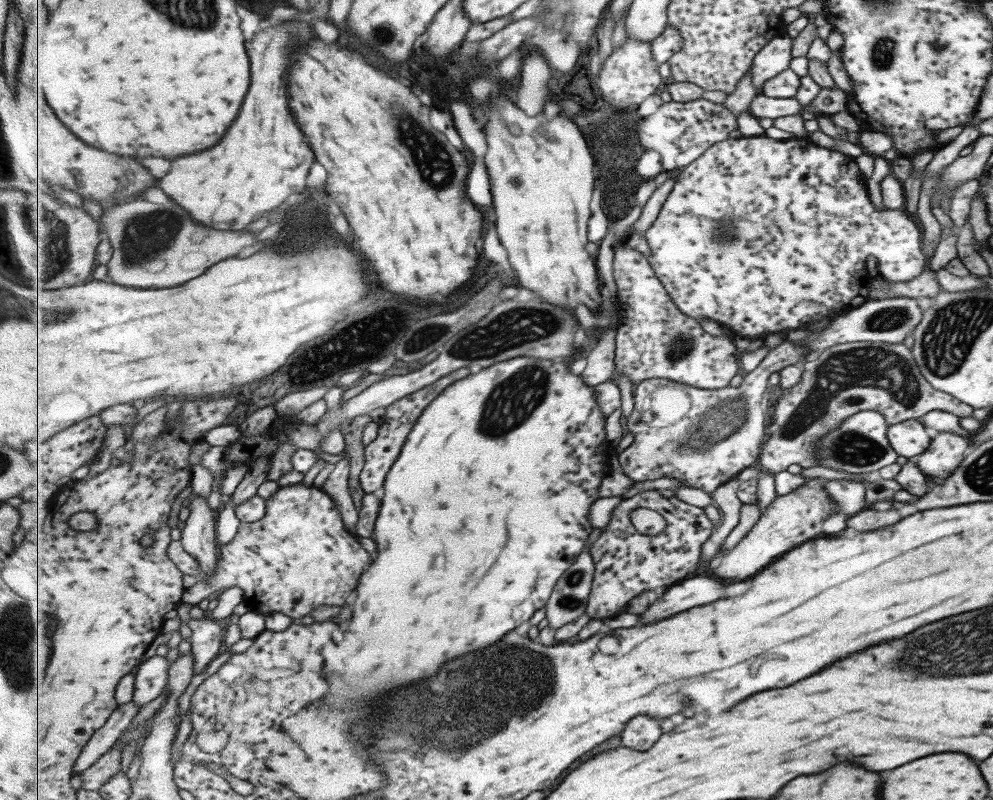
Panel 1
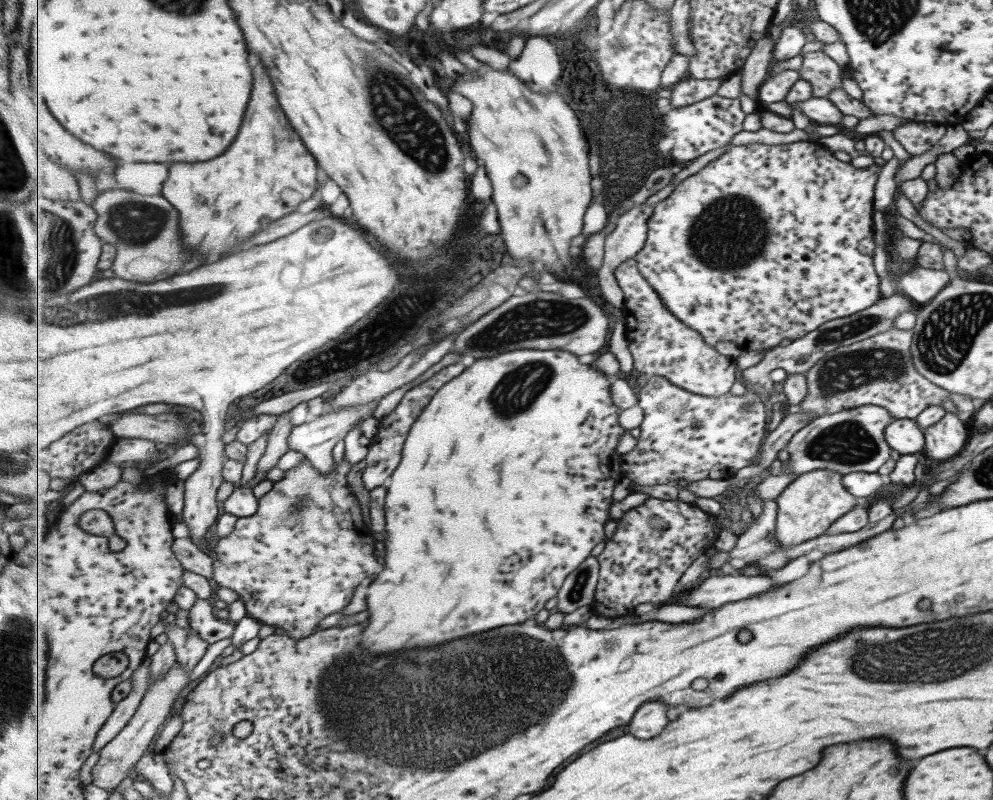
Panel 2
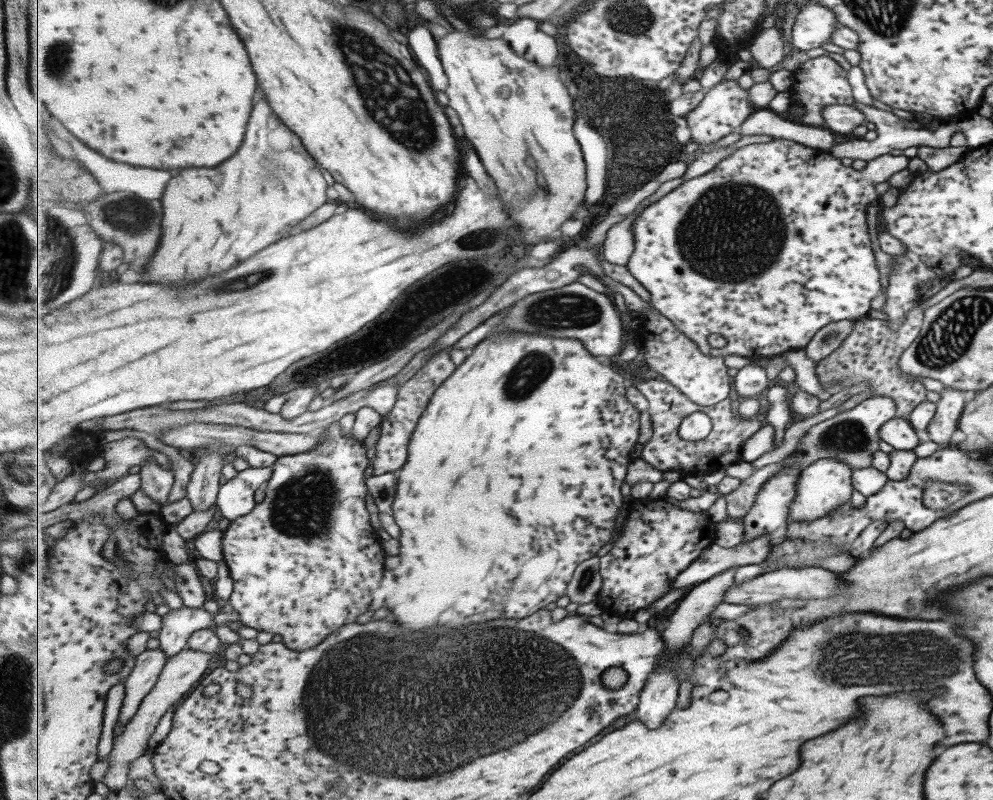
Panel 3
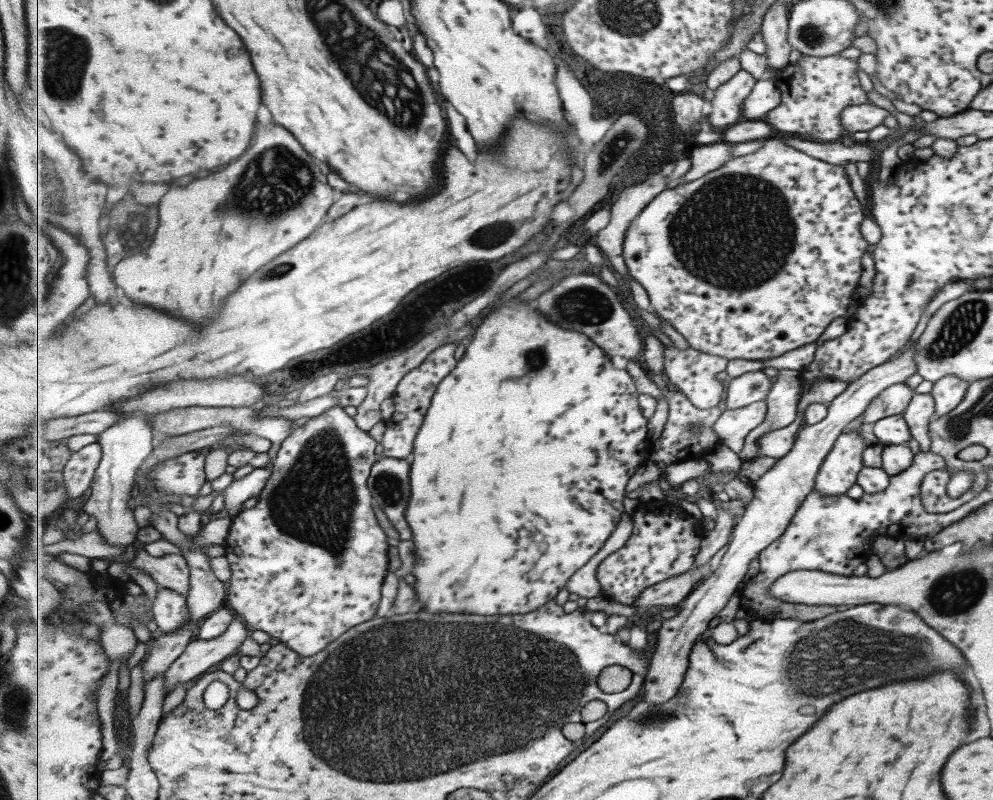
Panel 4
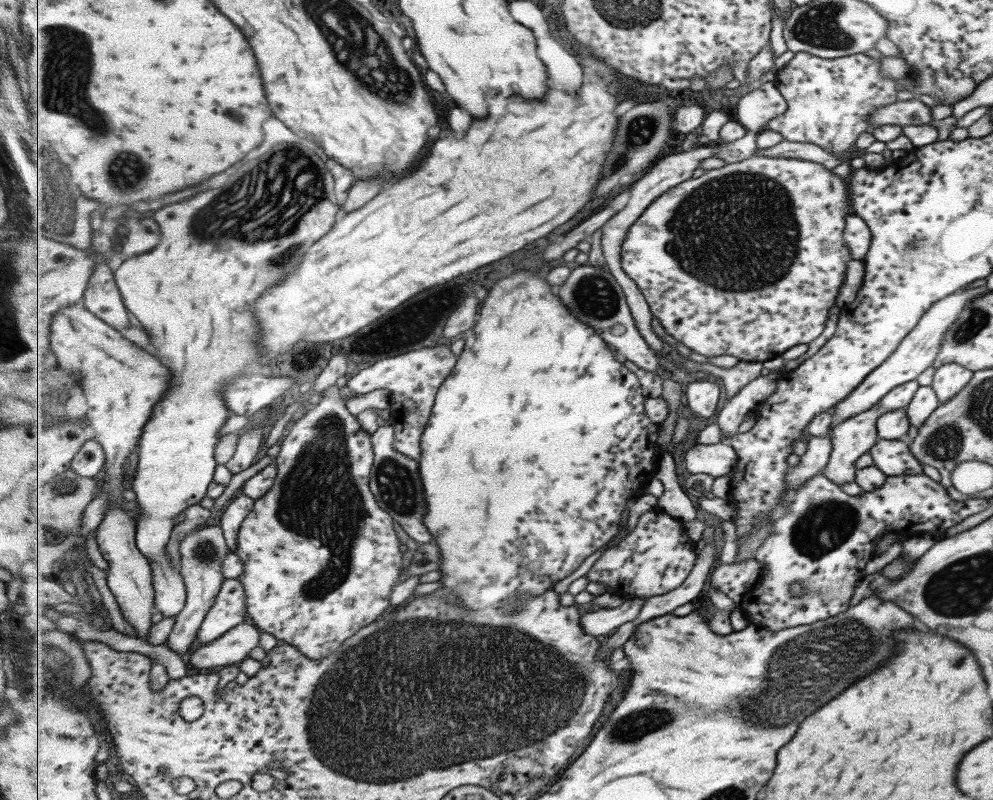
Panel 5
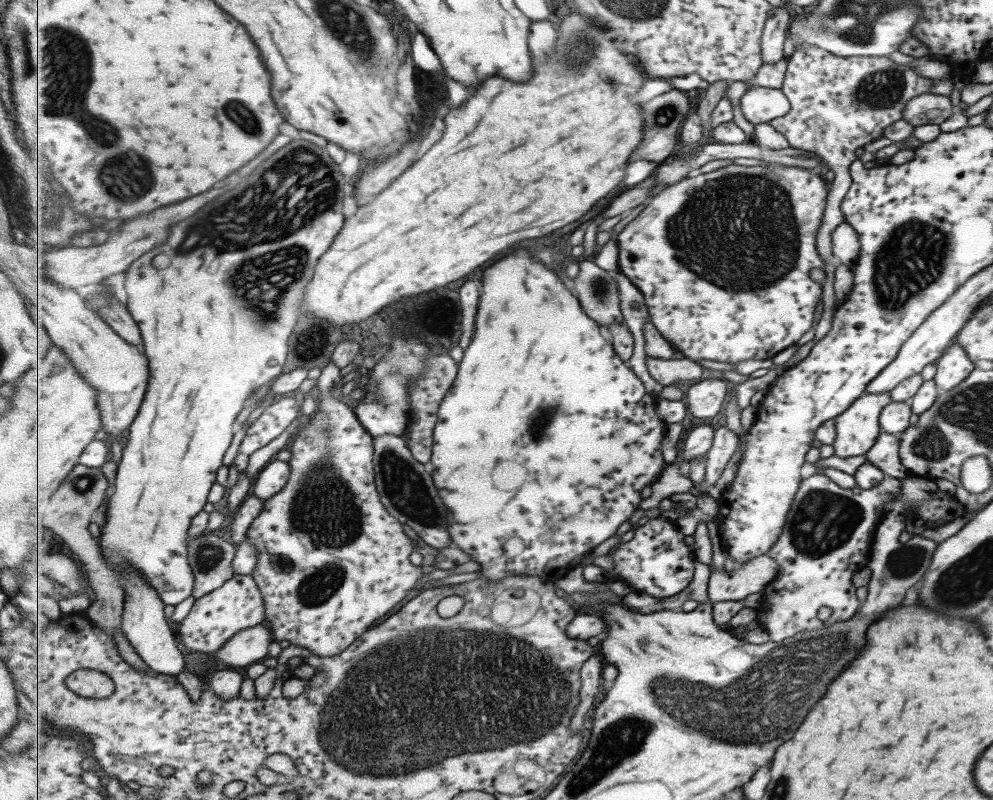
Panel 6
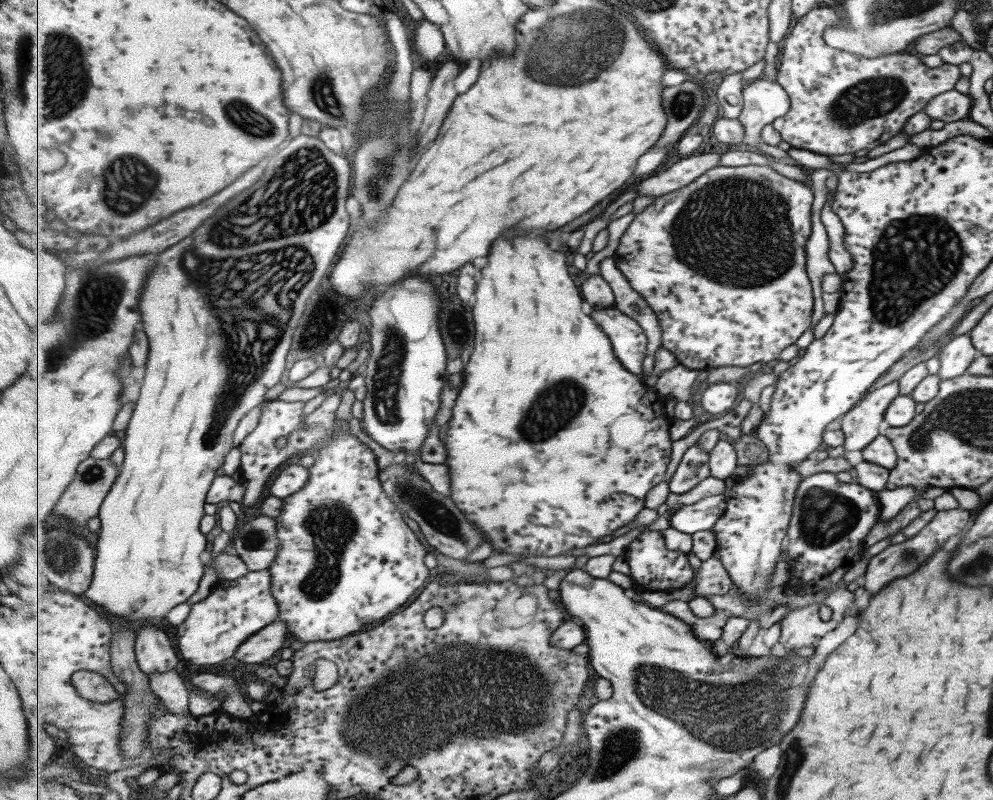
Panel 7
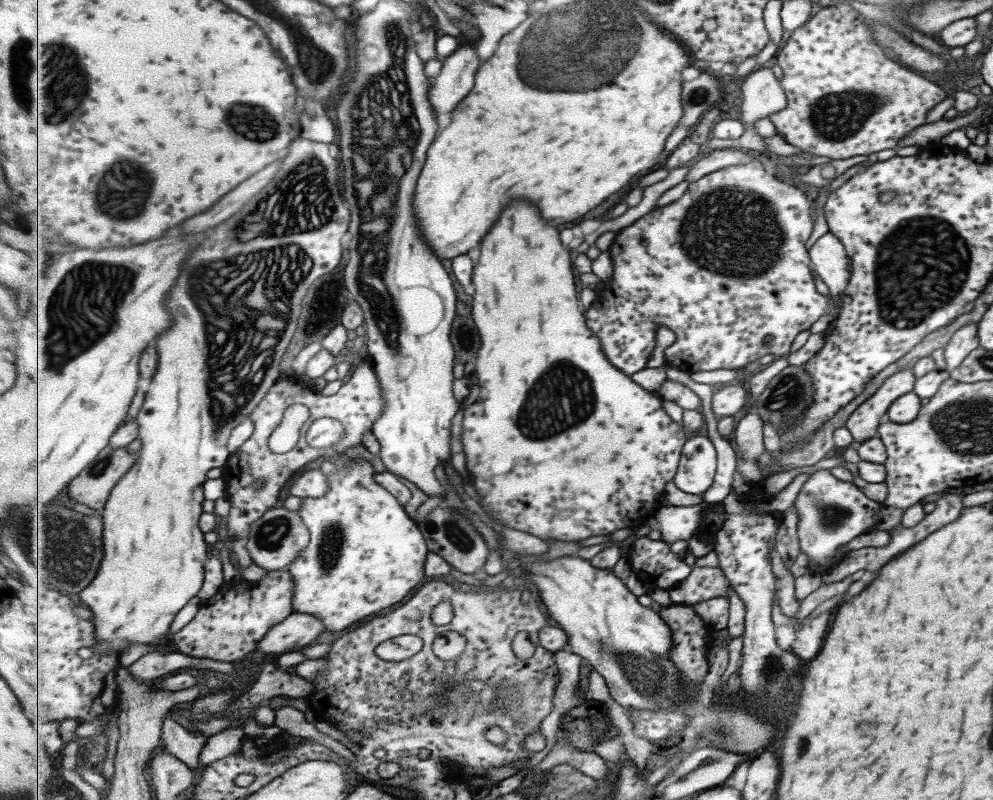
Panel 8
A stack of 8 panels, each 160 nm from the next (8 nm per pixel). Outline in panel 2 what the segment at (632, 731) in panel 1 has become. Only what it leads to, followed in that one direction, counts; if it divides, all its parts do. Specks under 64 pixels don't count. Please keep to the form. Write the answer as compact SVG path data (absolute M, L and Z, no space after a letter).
M657 700L643 704L629 724L629 733L635 734L635 736L643 738L643 740L659 736L665 730L665 726L669 724L667 710L669 708L663 701L659 702Z

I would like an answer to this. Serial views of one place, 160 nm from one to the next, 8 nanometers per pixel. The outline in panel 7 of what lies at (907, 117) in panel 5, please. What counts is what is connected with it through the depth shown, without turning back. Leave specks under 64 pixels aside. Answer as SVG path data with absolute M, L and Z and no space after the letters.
M955 89L939 94L927 103L923 112L931 120L942 120L944 123L967 118L971 100L968 95L959 94Z

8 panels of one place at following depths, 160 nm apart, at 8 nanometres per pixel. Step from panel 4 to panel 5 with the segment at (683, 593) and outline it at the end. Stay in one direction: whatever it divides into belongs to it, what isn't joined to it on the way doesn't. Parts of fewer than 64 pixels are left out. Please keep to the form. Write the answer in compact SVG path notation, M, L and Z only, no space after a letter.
M646 598L629 599L619 608L605 608L582 615L582 627L587 634L593 636L610 636L619 626L631 622L641 612Z

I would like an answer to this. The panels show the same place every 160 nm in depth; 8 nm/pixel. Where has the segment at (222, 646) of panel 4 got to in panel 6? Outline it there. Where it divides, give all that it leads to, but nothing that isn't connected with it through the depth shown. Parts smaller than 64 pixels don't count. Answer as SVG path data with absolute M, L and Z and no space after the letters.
M258 624L243 632L238 632L214 654L216 660L230 667L243 667L260 663L269 657L269 646L275 640L274 633L266 624Z

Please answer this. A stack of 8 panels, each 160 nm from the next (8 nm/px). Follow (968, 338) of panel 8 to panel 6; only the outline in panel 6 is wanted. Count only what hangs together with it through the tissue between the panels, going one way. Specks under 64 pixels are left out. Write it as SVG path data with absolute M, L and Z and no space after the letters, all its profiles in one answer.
M951 342L936 360L936 371L932 381L939 391L946 391L957 386L973 368L973 362L967 358L962 346Z

